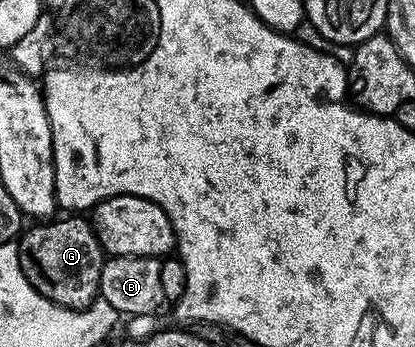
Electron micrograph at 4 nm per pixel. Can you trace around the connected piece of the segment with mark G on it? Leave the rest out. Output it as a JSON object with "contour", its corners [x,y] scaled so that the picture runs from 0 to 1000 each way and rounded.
{"contour":[[[145,625],[77,646],[70,663],[65,654],[46,677],[53,784],[82,833],[130,876],[176,899],[200,899],[239,850],[241,798],[255,735],[241,712],[231,663],[210,625]]]}

